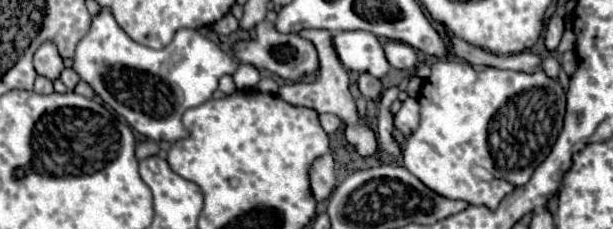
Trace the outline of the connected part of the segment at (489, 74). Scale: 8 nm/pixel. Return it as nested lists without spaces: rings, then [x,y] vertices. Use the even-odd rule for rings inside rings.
[[[463,59],[433,63],[431,75],[425,79],[417,101],[421,105],[421,125],[403,147],[405,169],[431,191],[447,199],[463,199],[471,205],[487,205],[489,209],[495,209],[507,193],[531,179],[535,167],[549,155],[557,135],[561,133],[565,115],[565,91],[561,83],[547,77],[543,69],[535,73],[495,67],[475,69]],[[473,163],[489,169],[495,179],[477,179],[469,171],[469,165]]]

